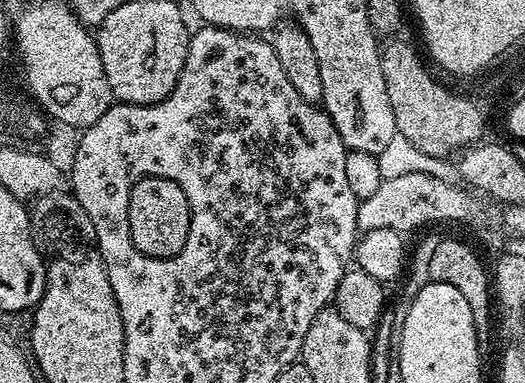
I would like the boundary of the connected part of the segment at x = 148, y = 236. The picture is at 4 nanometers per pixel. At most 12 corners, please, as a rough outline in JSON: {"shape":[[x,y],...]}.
{"shape":[[141,173],[128,192],[130,243],[176,252],[192,224],[180,180]]}

